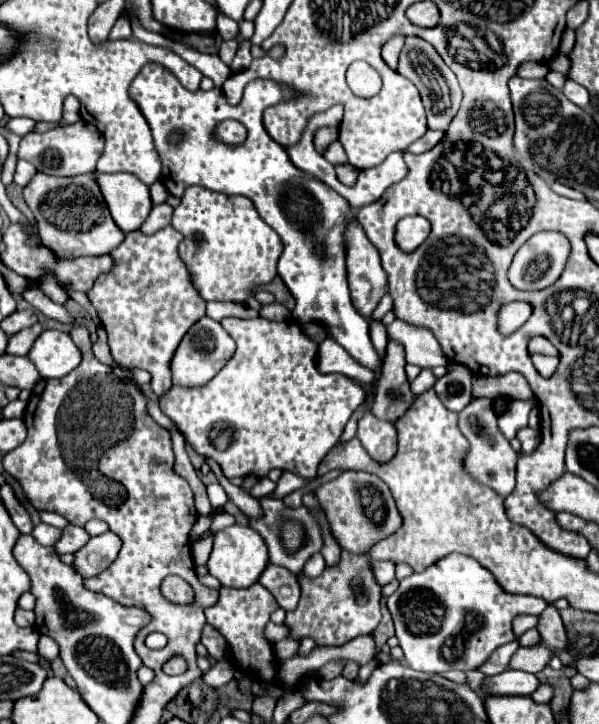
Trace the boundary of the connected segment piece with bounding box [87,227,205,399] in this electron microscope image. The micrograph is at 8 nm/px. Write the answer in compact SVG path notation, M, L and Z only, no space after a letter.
M163 227L155 235L145 235L141 231L127 233L125 241L111 251L111 257L115 261L111 273L99 275L93 289L87 291L107 331L113 361L127 369L129 367L147 369L151 373L151 389L159 399L171 389L169 361L173 357L173 351L177 349L187 329L205 315L205 299L197 293L197 289L193 289L193 283L189 283L189 271L177 253L179 243L181 233L177 233L173 227Z

